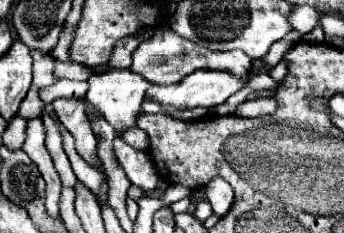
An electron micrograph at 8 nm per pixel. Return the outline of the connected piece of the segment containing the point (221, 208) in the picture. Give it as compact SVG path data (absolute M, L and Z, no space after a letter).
M223 178L211 180L211 182L207 184L207 188L205 188L205 196L207 196L207 200L211 202L213 212L215 212L217 216L227 214L229 208L231 208L231 204L233 204L233 190L231 190L231 186L229 186Z

